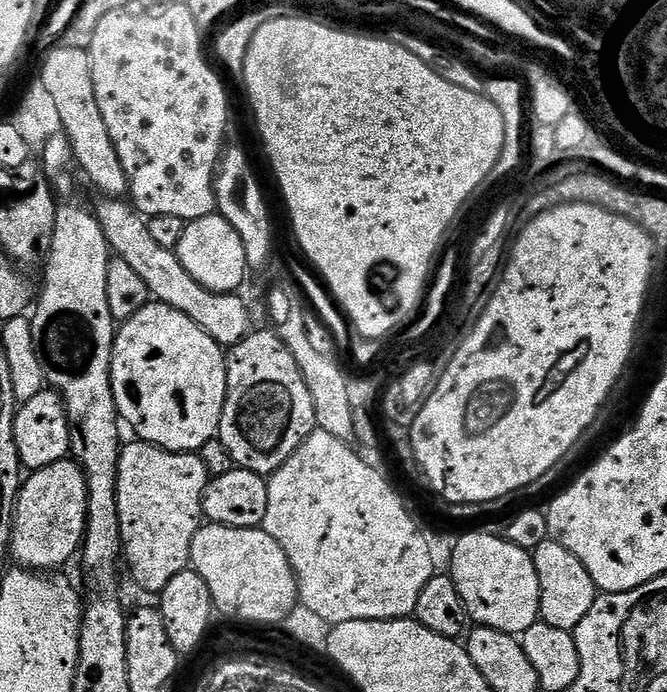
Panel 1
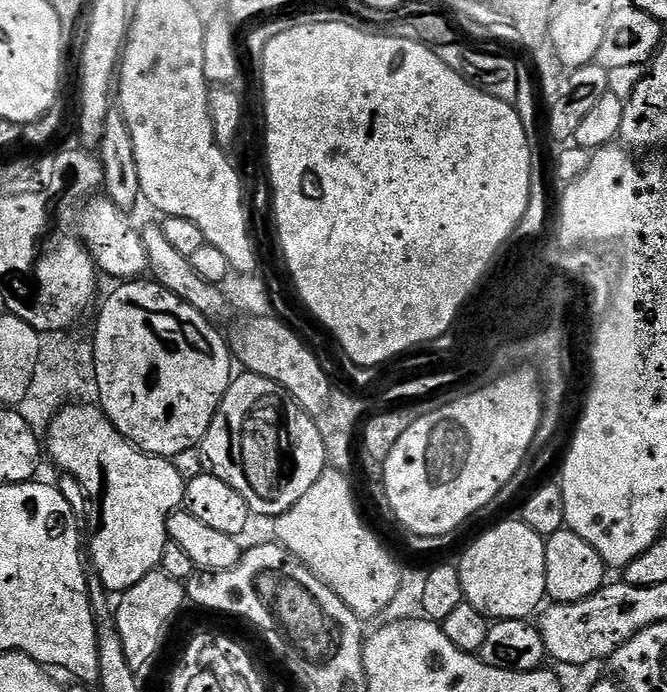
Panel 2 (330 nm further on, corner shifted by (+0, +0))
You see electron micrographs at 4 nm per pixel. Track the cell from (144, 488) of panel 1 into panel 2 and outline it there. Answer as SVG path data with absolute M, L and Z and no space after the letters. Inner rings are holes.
M72 402L67 406L61 407L52 418L52 424L48 428L46 435L46 452L52 455L52 460L61 469L61 473L69 476L75 476L84 488L89 505L96 510L96 525L92 528L92 542L90 548L92 550L92 560L90 556L90 564L94 567L94 574L101 578L102 586L109 594L123 594L126 590L130 590L130 586L138 586L138 582L142 582L142 578L146 578L146 574L157 571L163 562L163 551L168 538L168 520L178 511L184 502L184 490L186 481L182 474L175 468L173 461L166 456L151 456L149 452L144 452L142 449L131 444L122 433L113 426L110 418L104 412L104 409L97 406L95 403Z

